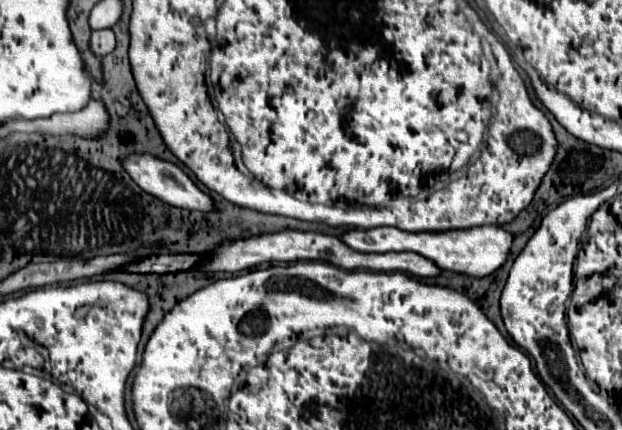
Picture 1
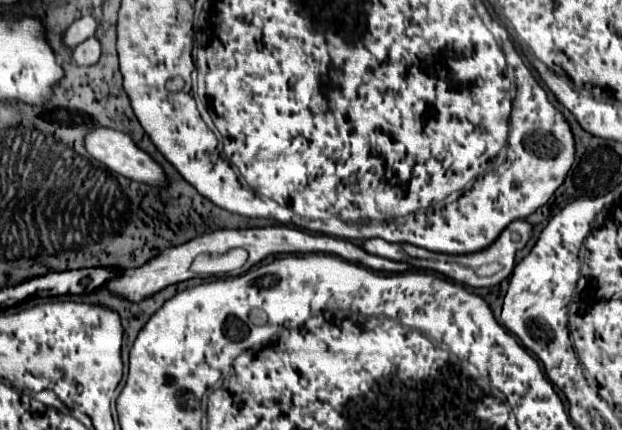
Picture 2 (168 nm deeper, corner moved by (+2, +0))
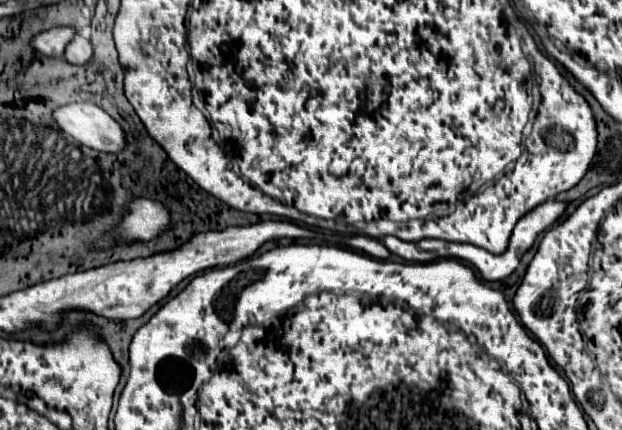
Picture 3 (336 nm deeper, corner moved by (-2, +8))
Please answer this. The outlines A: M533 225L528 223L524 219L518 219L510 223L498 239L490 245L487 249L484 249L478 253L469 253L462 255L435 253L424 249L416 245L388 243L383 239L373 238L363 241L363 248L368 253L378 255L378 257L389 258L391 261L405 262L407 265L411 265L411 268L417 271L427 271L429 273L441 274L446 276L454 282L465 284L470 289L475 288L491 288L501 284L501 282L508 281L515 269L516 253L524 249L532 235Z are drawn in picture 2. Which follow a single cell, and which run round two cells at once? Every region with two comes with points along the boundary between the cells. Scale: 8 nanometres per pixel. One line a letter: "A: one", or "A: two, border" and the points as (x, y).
A: one

